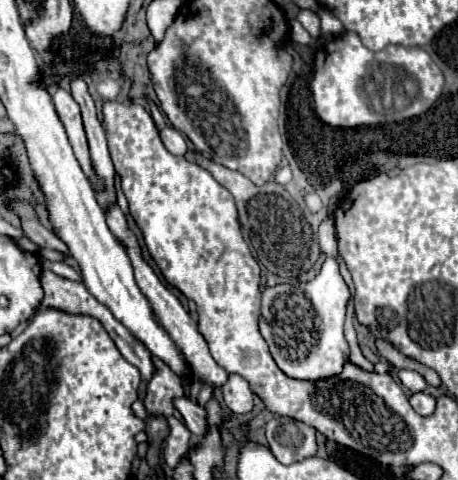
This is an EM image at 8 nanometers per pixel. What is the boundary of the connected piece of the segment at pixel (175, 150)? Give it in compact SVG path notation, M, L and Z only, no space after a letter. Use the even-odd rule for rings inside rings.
M164 128L160 132L160 138L162 138L162 142L164 142L168 152L172 152L176 156L184 156L186 154L186 142L184 142L184 138L182 138L182 134L178 130Z

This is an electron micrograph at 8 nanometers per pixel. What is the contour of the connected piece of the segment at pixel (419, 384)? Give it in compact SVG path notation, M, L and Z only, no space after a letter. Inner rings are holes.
M398 370L398 378L410 392L424 392L428 386L426 380L414 370Z

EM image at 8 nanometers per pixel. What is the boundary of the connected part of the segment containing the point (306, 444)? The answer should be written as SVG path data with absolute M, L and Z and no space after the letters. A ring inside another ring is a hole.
M270 420L266 426L266 440L278 462L292 464L316 454L314 432L314 428L296 420Z

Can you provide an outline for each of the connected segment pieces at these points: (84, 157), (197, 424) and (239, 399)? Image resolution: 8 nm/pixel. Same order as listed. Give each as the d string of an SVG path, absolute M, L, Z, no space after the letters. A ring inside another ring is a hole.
M62 88L52 96L52 100L54 100L54 106L56 106L56 112L60 116L60 122L66 128L68 140L70 140L70 144L74 148L74 154L76 154L76 158L78 158L84 174L88 176L88 180L92 182L92 186L94 186L96 192L104 190L104 182L96 174L92 158L90 158L88 140L86 140L86 132L84 132L84 124L82 124L82 116L80 116L78 104L74 102L72 94L68 90L62 90Z
M178 398L174 400L174 406L178 408L178 412L182 414L184 422L186 422L186 428L196 436L196 438L204 438L206 434L206 428L208 428L208 414L206 410L198 404L198 402L192 402L188 398Z
M230 374L226 384L220 386L222 390L222 398L226 402L226 406L234 412L234 414L246 414L252 410L252 390L248 386L248 382L238 376L238 374Z

